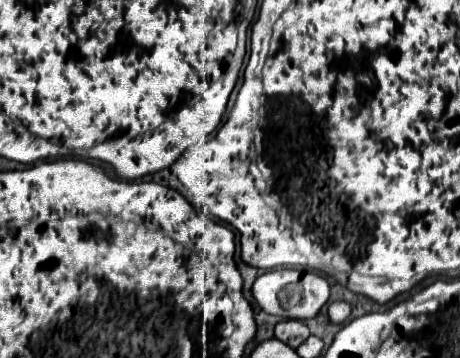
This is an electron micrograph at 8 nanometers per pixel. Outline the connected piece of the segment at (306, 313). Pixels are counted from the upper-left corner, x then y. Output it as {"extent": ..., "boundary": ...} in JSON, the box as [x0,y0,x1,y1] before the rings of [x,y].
{"extent":[252,269,330,319],"boundary":[[[274,269],[274,271],[260,275],[254,281],[252,295],[254,295],[256,303],[262,307],[262,311],[266,311],[270,315],[276,315],[280,319],[310,319],[310,317],[316,317],[320,307],[328,301],[330,285],[322,275],[312,273],[312,271]]]}

